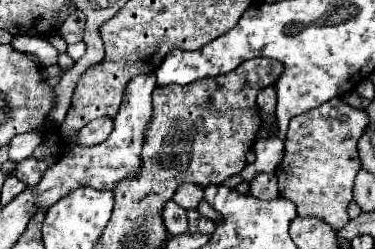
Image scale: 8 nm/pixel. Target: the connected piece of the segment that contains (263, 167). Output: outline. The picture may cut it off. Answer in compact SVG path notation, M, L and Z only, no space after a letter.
M273 137L273 141L259 141L255 163L245 165L245 169L241 171L243 181L249 183L259 173L273 173L283 159L283 143L285 143L285 137Z

